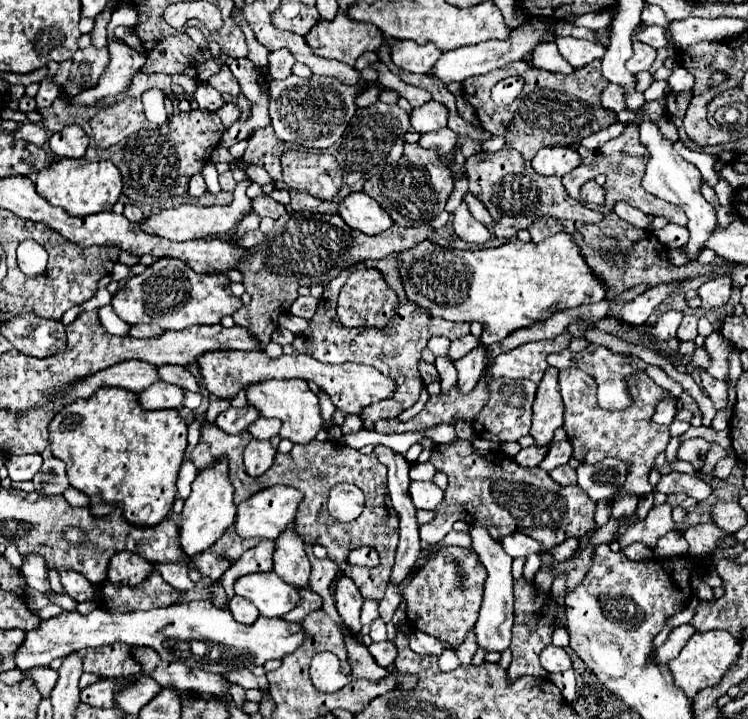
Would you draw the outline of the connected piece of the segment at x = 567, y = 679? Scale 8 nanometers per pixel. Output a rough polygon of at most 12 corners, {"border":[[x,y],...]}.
{"border":[[574,671],[548,675],[562,691],[562,697],[572,703],[576,691]]}

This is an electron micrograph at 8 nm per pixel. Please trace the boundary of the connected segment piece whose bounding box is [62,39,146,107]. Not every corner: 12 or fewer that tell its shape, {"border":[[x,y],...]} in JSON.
{"border":[[120,39],[110,41],[110,63],[98,85],[68,103],[94,107],[128,91],[146,55]]}

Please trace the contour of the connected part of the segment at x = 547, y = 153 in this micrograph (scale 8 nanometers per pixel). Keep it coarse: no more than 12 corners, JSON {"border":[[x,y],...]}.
{"border":[[546,147],[534,157],[540,175],[566,175],[580,165],[574,147]]}

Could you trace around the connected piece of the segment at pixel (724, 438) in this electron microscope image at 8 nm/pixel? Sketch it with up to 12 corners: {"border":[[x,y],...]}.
{"border":[[703,425],[690,428],[679,438],[684,442],[703,437],[723,448],[731,446],[728,428],[716,432]]}

